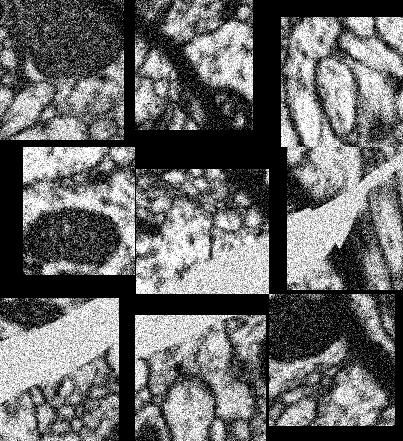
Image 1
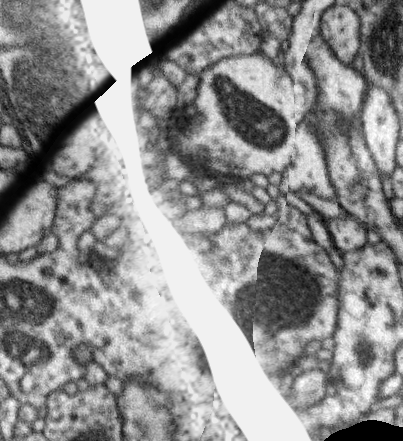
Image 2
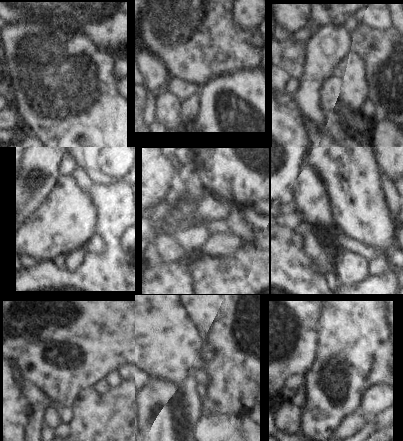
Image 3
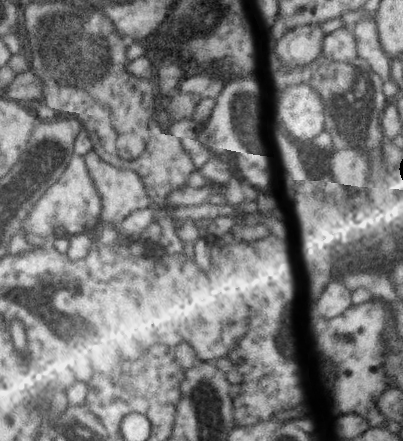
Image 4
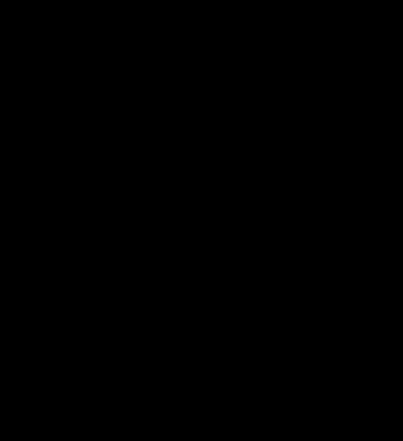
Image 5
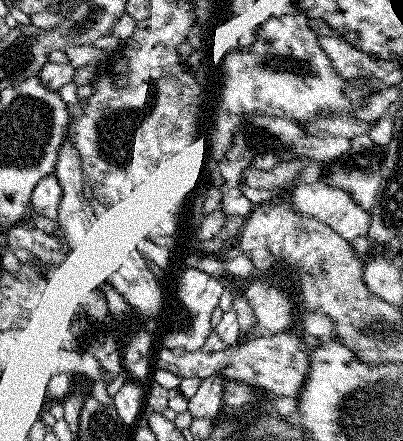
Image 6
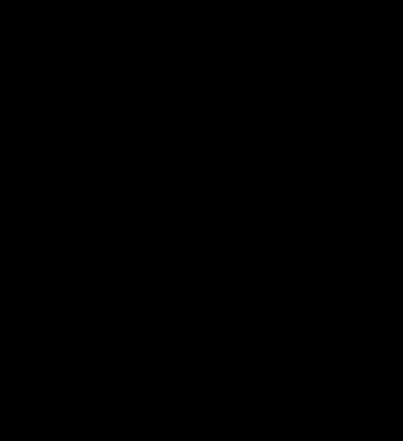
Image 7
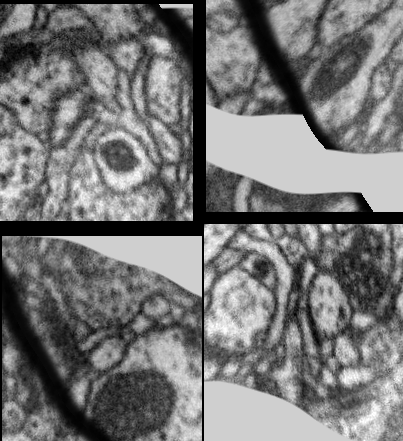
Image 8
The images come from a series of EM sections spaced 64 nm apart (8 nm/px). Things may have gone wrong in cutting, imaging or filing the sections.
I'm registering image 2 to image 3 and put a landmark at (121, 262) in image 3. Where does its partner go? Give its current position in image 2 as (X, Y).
(76, 266)

